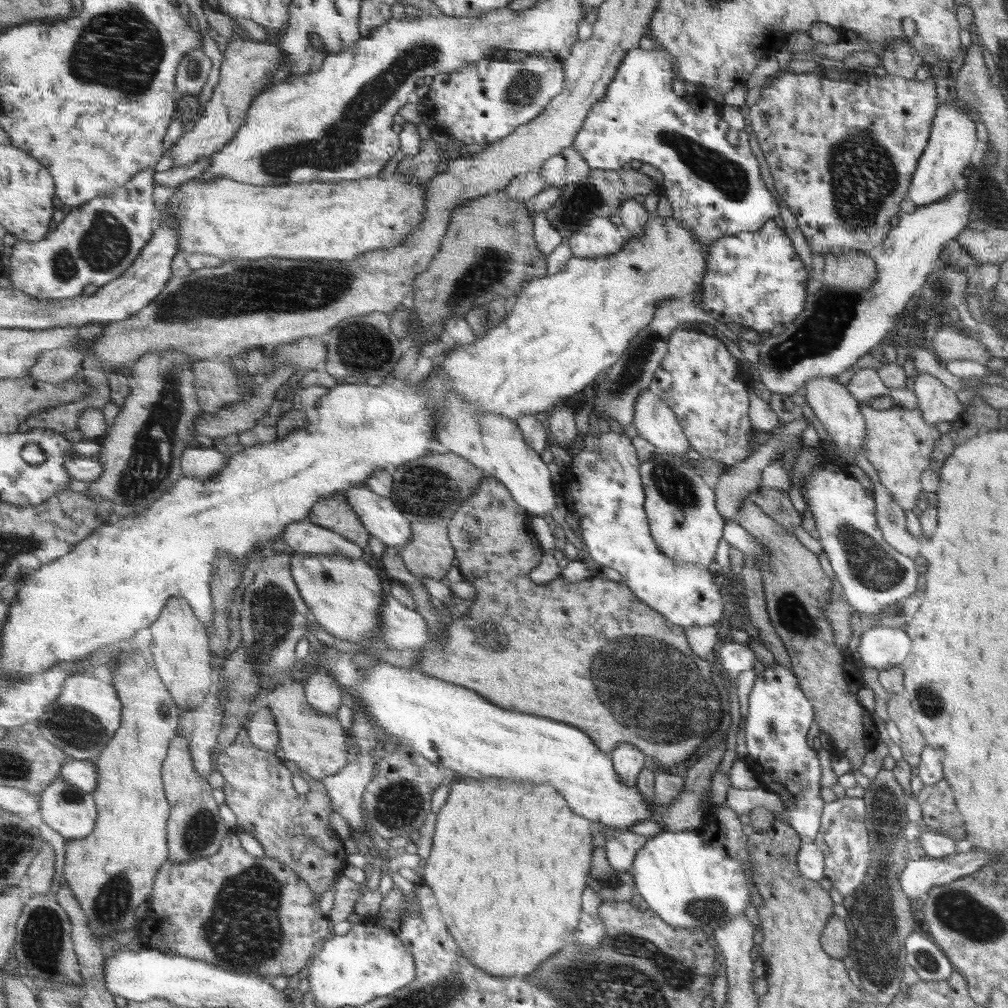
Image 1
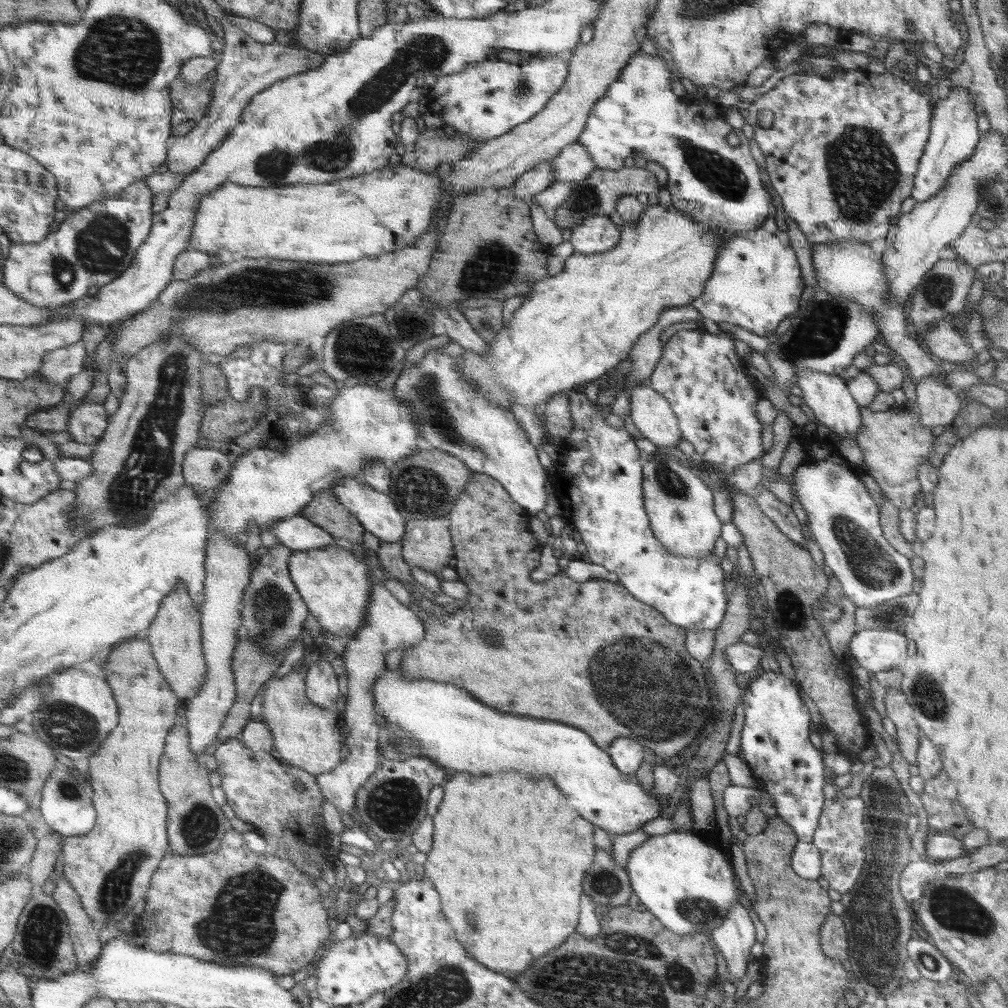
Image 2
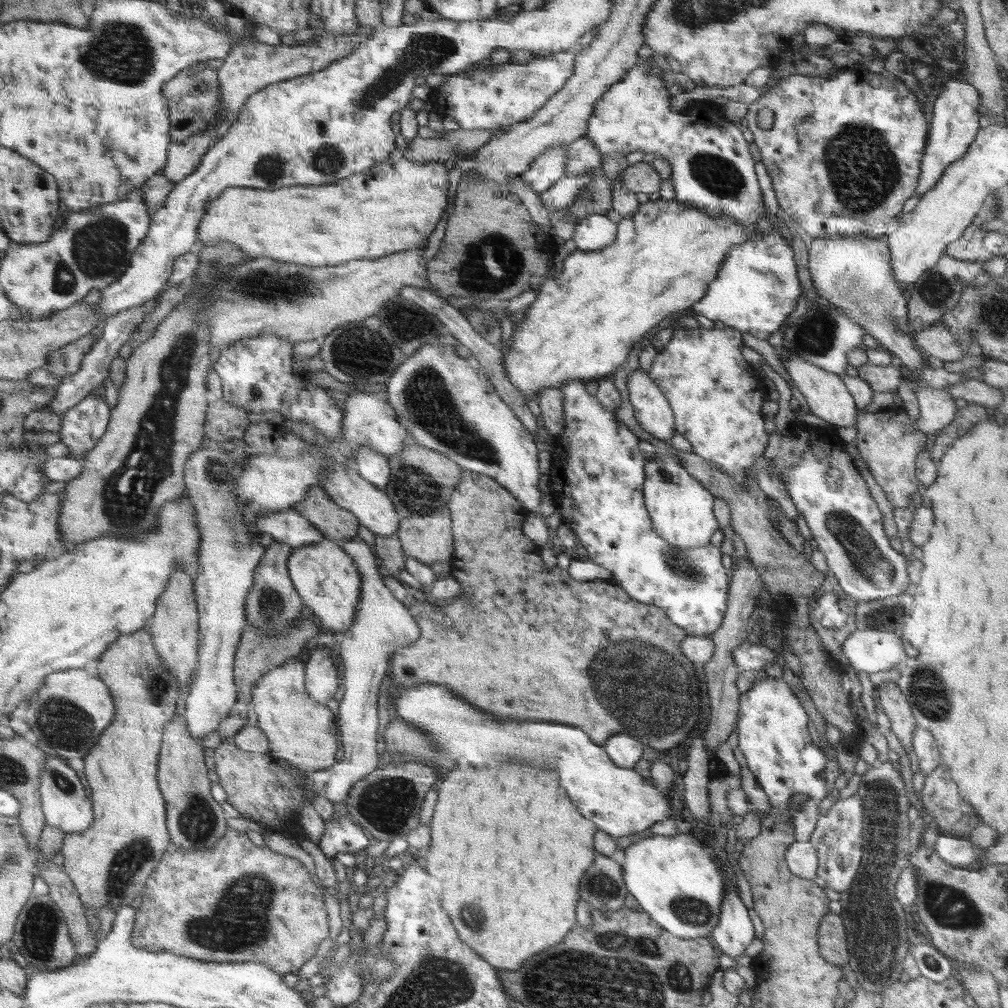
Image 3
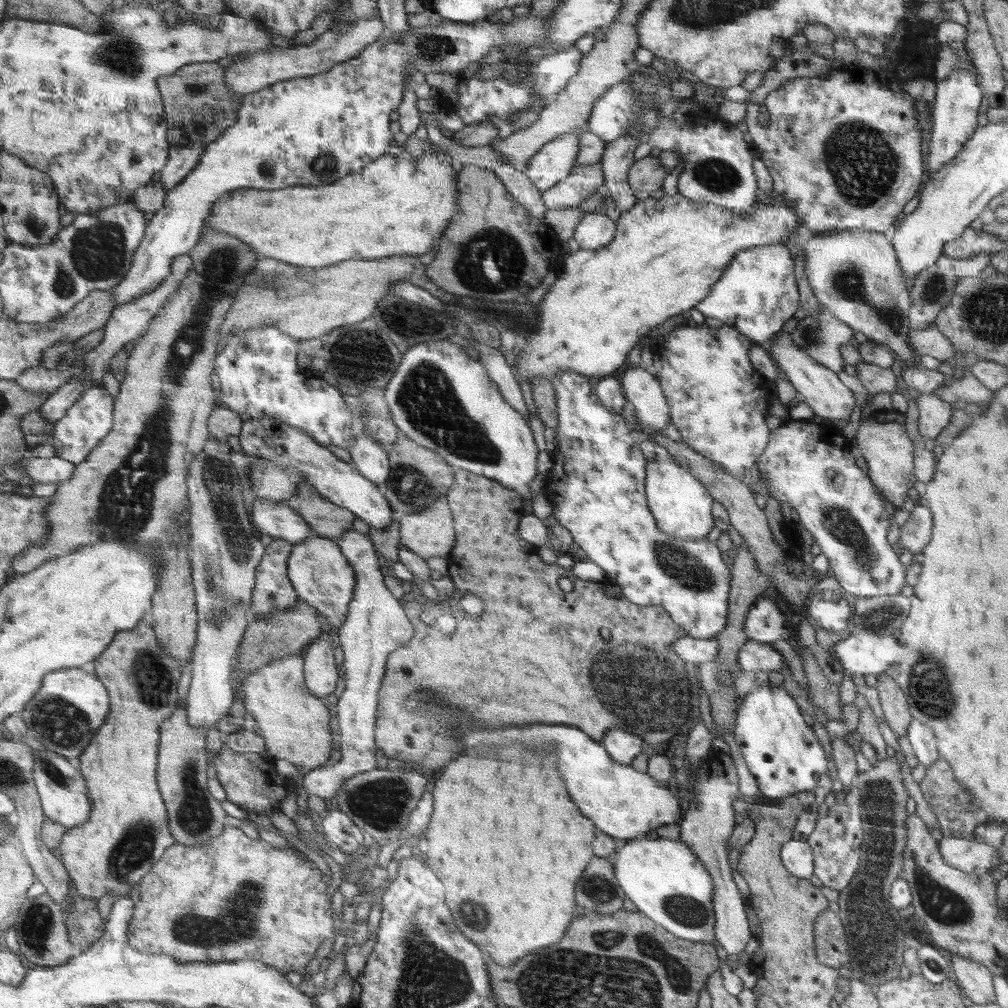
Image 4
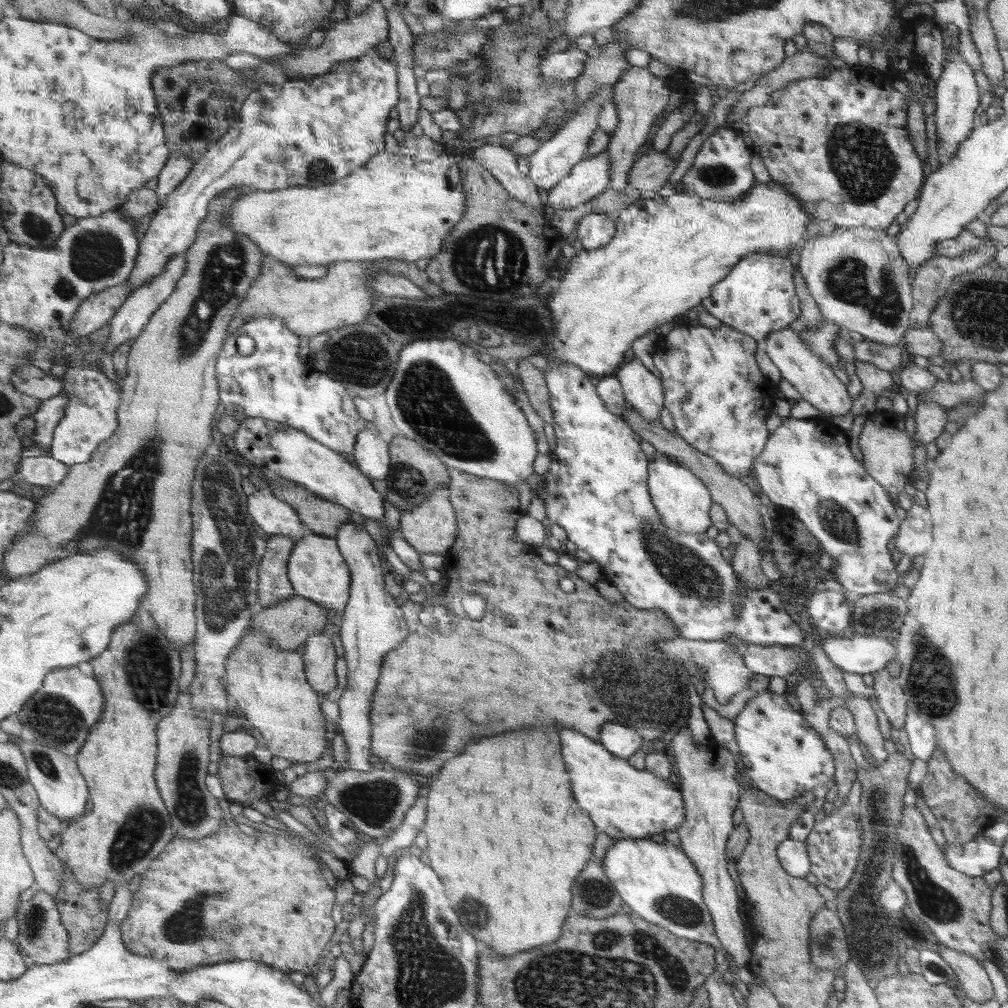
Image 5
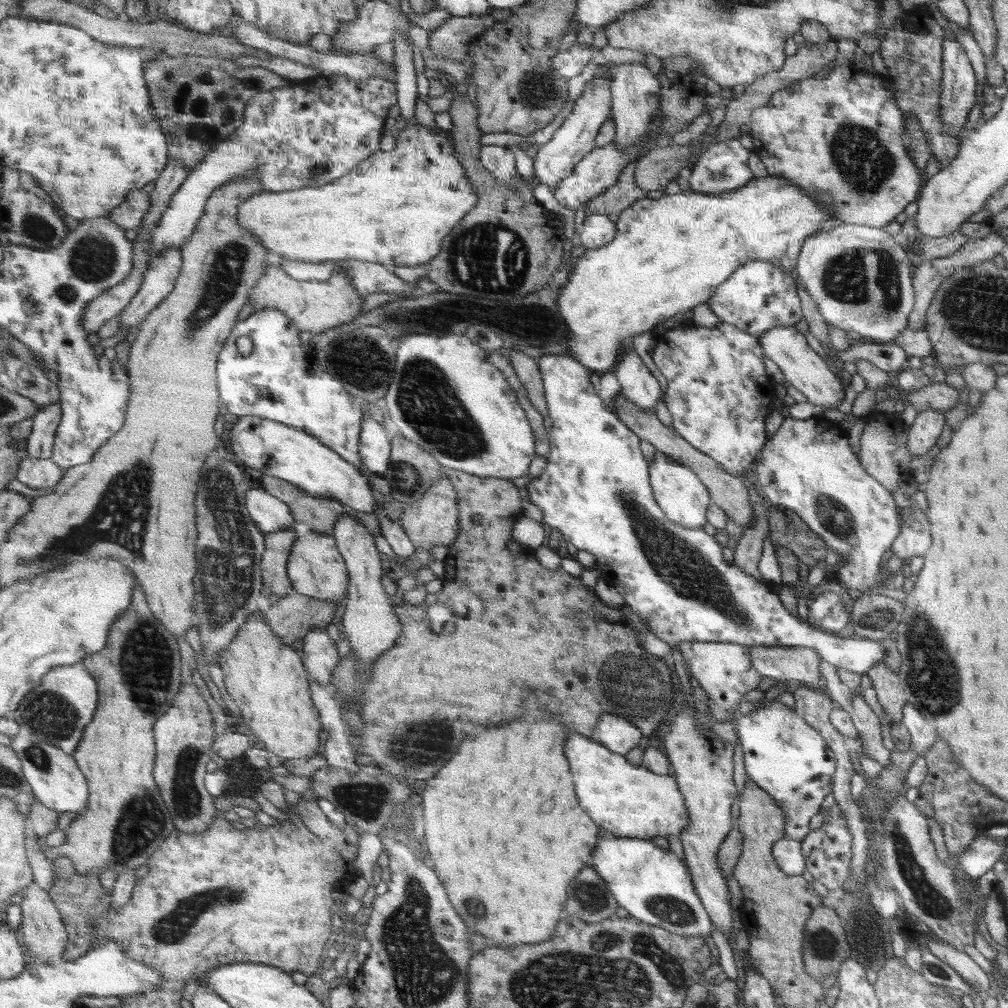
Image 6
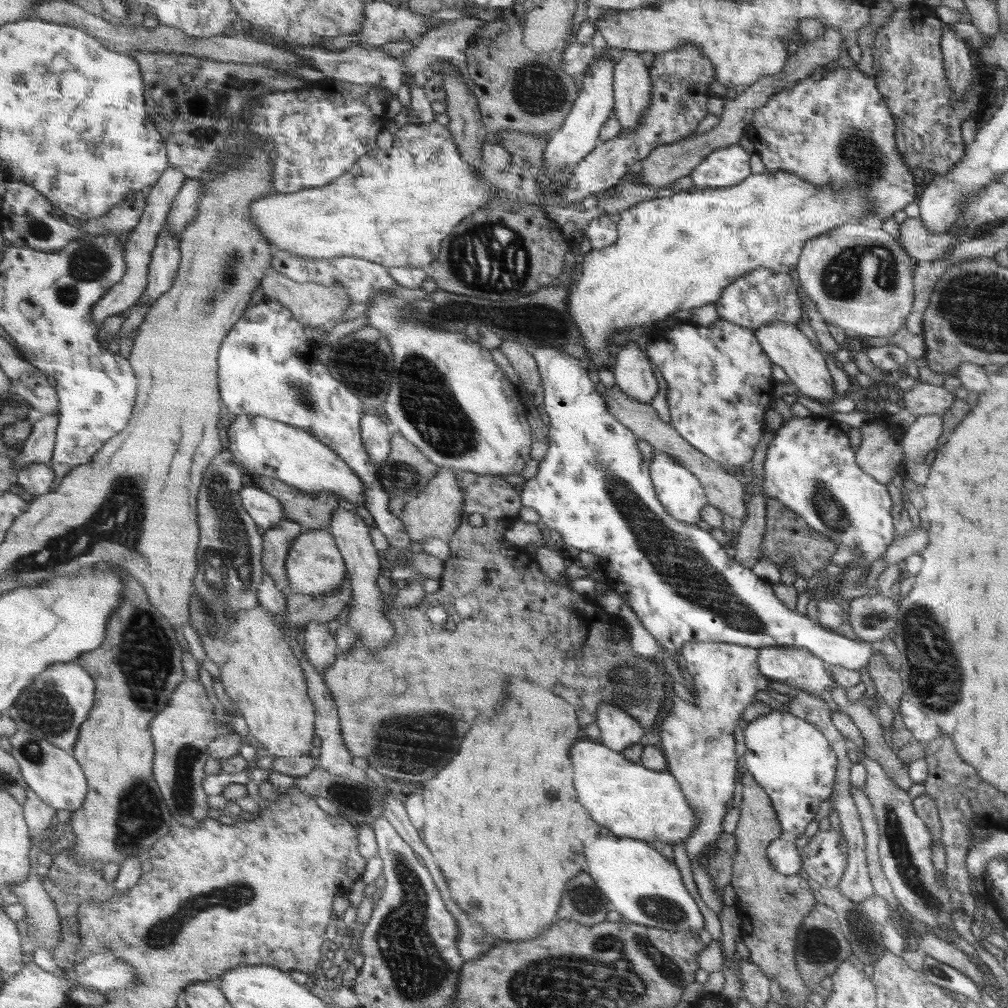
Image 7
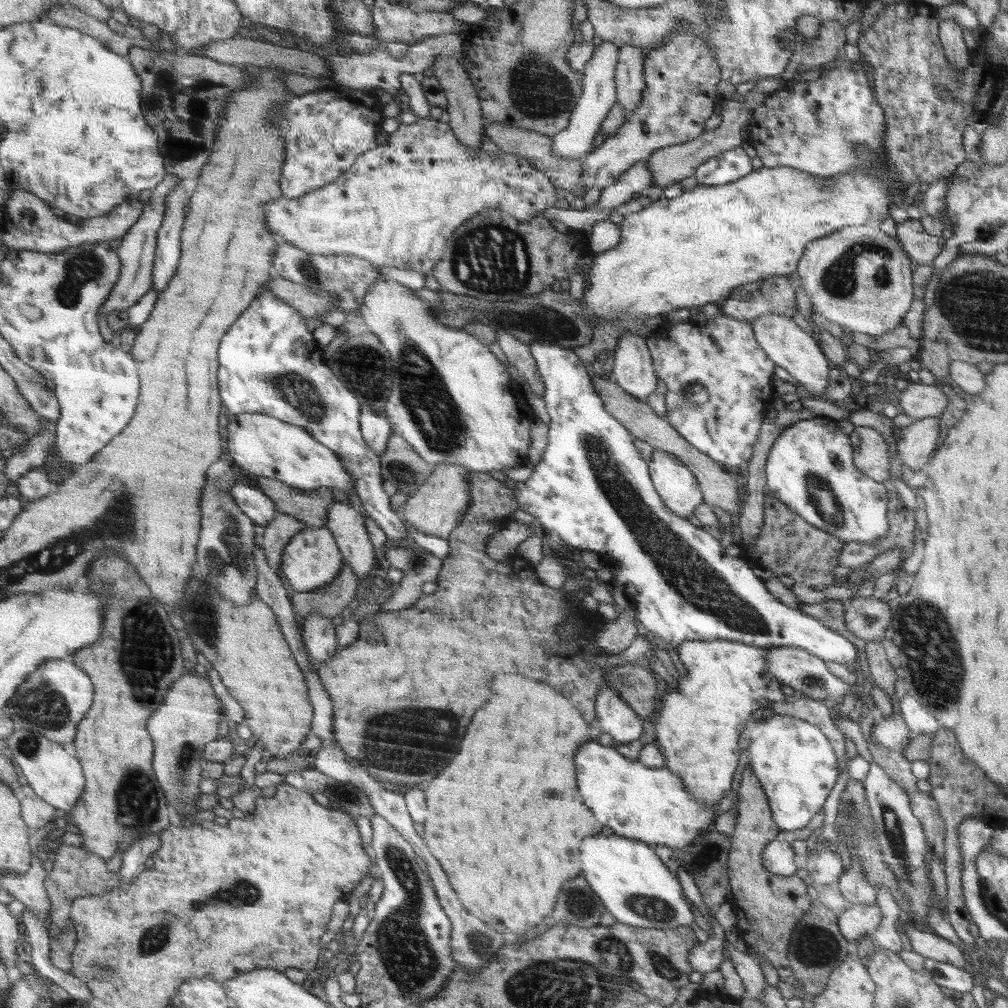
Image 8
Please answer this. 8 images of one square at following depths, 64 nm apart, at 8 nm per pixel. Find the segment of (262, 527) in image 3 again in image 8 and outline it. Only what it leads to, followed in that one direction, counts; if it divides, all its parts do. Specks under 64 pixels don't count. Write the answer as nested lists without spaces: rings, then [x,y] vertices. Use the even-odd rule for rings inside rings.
[[[243,482],[234,488],[234,499],[238,508],[260,527],[266,527],[280,514],[274,506],[274,501],[261,492],[256,484]]]

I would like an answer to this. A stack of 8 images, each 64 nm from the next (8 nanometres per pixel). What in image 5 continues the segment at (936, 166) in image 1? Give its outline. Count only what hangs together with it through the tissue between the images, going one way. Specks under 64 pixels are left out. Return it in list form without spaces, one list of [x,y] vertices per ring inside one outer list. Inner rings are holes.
[[[948,47],[946,51],[949,51],[949,53],[946,56],[947,61],[944,60],[943,63],[941,78],[937,82],[934,98],[936,100],[936,112],[933,114],[936,116],[938,156],[942,163],[952,158],[960,144],[972,134],[972,126],[975,126],[975,124],[972,124],[972,122],[975,122],[974,110],[978,108],[978,102],[980,102],[980,90],[974,82],[972,67],[960,58],[958,48]]]

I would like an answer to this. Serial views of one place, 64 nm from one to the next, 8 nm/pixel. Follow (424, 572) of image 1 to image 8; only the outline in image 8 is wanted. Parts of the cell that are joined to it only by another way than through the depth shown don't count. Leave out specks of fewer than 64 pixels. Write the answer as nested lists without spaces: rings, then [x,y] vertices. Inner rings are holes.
[[[456,464],[433,466],[424,484],[403,504],[401,518],[418,532],[447,539],[461,525],[471,502],[468,472],[468,469]]]

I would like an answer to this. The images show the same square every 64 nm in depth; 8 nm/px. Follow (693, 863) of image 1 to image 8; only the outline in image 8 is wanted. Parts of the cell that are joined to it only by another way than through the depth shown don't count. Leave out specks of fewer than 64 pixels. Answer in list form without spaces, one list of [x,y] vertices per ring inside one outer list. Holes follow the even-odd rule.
[[[598,833],[598,836],[592,836],[586,844],[582,844],[578,862],[589,887],[617,922],[658,931],[692,928],[694,916],[683,899],[681,882],[670,874],[664,863],[660,864],[648,843],[616,834],[606,836]]]

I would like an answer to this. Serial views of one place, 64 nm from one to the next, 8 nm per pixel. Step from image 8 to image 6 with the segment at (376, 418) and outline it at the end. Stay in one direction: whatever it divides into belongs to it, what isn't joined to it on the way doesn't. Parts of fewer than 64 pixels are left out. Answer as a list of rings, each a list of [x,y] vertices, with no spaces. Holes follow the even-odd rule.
[[[364,417],[358,453],[365,471],[380,477],[386,474],[390,464],[391,433],[372,417]]]

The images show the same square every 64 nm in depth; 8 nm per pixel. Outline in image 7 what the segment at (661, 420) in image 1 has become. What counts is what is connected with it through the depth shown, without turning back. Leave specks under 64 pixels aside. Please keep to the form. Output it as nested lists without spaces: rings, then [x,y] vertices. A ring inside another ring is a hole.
[[[627,339],[621,344],[623,347],[616,356],[613,370],[615,384],[634,400],[650,403],[658,392],[650,362],[636,342]]]

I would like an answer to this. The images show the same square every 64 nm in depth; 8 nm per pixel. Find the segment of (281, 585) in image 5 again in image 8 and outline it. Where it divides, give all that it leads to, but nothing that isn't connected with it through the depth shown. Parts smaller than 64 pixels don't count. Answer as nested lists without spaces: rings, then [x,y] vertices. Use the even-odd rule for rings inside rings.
[[[280,513],[265,528],[261,547],[270,568],[273,568],[274,572],[278,574],[281,569],[281,560],[284,558],[284,550],[288,546],[289,540],[305,530],[306,526],[304,522]]]

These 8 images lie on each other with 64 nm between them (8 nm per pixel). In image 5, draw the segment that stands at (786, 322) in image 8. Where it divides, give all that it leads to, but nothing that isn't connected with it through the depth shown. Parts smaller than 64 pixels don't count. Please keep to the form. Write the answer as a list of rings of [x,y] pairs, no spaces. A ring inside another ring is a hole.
[[[782,329],[774,331],[764,340],[766,340],[766,354],[779,368],[781,378],[792,384],[804,401],[818,408],[822,417],[830,414],[835,416],[836,421],[847,423],[848,412],[853,408],[854,399],[848,395],[846,385],[840,382],[831,367],[806,346],[803,338],[792,329]]]

